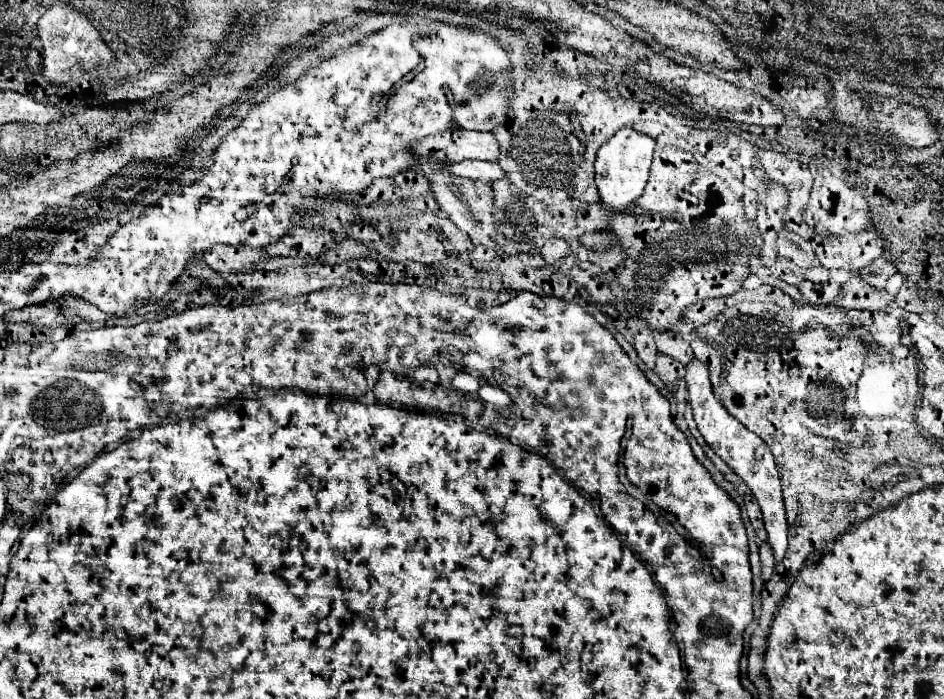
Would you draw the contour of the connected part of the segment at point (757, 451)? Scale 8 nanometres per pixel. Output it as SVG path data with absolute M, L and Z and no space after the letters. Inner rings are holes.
M692 359L686 365L686 385L688 385L688 401L692 405L698 431L702 433L706 443L714 449L714 453L720 459L724 459L736 471L736 475L742 477L744 483L752 489L752 495L758 499L758 505L762 509L762 519L764 519L764 525L768 531L768 543L774 549L776 563L780 563L784 559L786 547L788 547L788 525L786 525L786 509L784 509L784 501L782 501L782 485L780 485L780 477L778 477L778 469L776 469L772 451L758 435L754 435L740 421L736 421L736 417L732 417L720 401L716 401L716 397L712 393L708 367L702 361Z

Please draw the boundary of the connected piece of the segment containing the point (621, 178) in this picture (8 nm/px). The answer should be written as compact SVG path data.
M624 127L616 131L596 153L596 185L602 197L602 205L610 211L624 211L628 205L632 205L644 191L648 173L650 173L650 163L652 163L652 153L654 153L656 141L650 135L638 133L636 129Z

